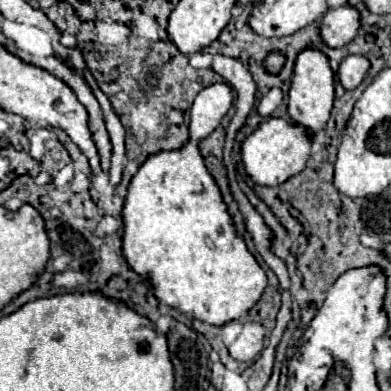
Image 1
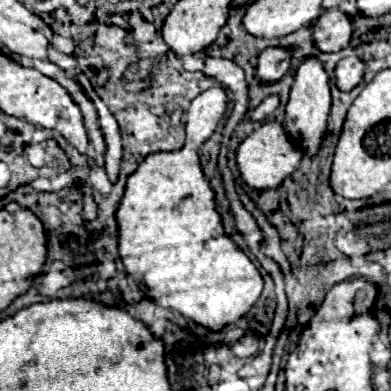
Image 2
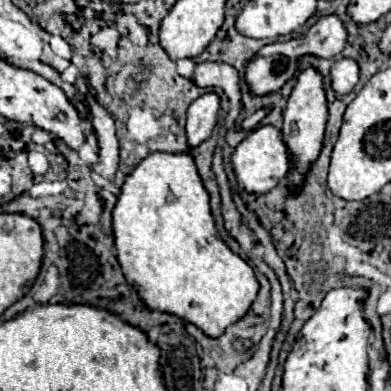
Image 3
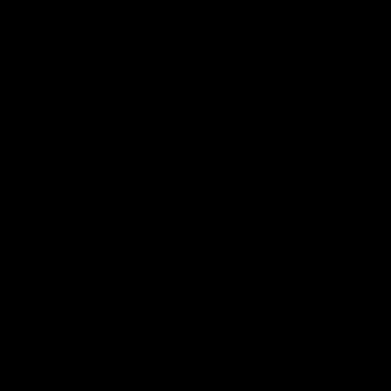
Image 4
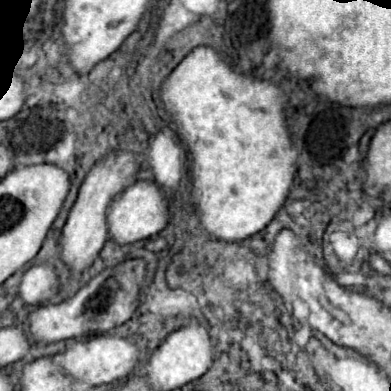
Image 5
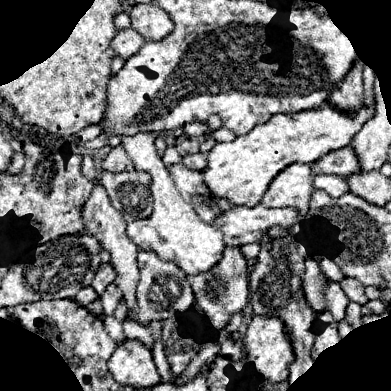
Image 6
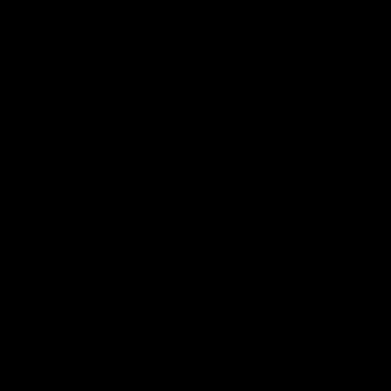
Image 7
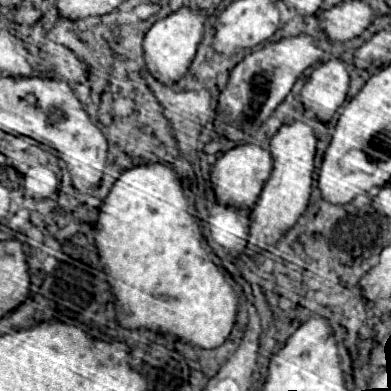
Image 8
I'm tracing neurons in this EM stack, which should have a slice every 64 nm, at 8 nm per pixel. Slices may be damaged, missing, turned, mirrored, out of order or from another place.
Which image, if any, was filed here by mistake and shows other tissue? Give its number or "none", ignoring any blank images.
6

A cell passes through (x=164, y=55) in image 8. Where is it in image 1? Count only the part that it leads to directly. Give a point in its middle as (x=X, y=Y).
(x=199, y=19)

